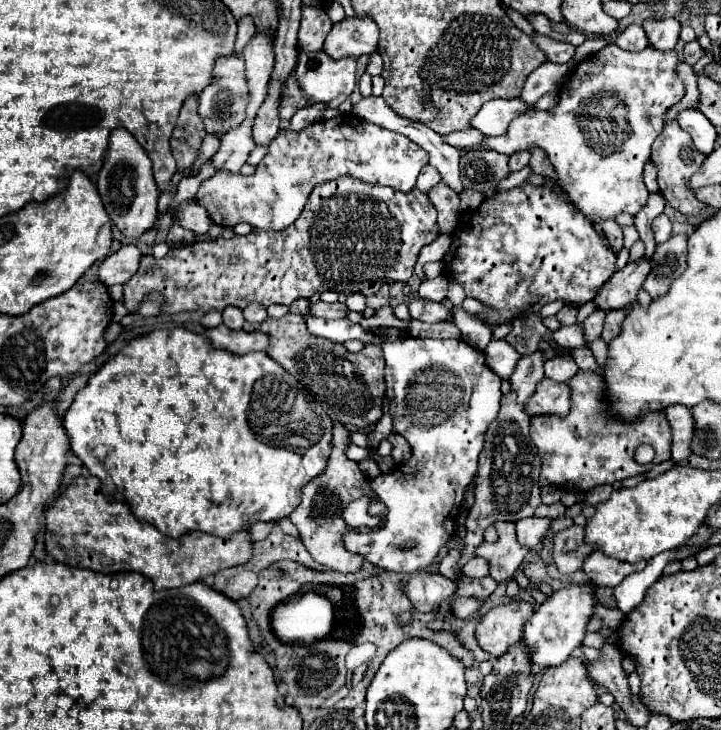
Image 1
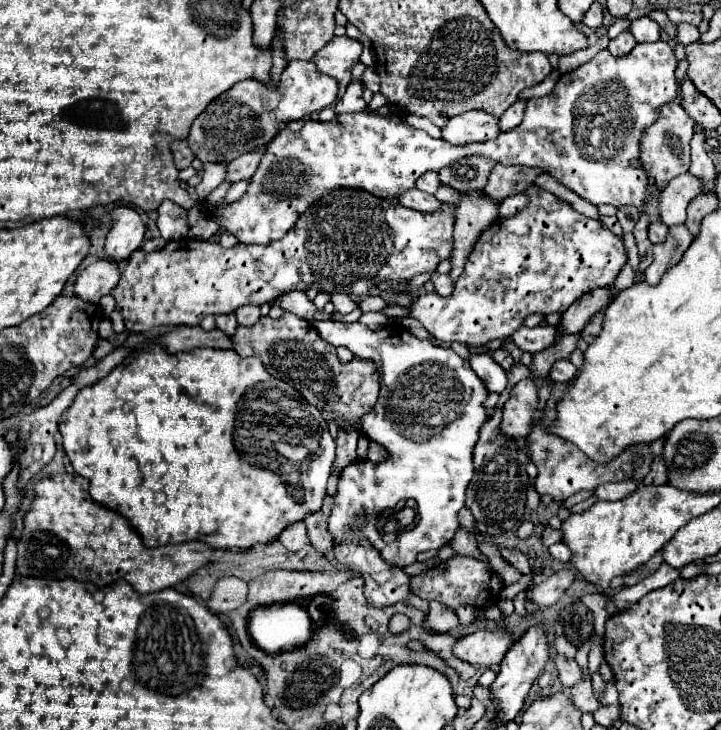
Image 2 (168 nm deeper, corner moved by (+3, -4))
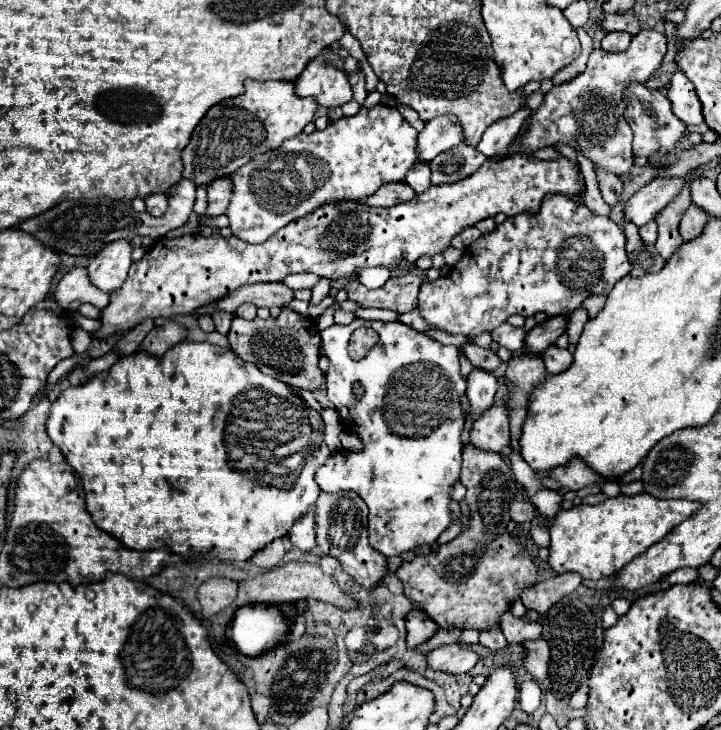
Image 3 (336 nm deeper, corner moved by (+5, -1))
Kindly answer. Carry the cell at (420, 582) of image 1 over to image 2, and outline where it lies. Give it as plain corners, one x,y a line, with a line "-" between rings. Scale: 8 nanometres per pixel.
342,541
342,543
334,543
334,557
354,569
356,573
360,573
364,577
364,595
368,599
370,605
374,607
386,607
386,605
394,605
398,601
408,601
414,591
410,587
410,575
404,573
404,571
398,571
394,567
386,567
386,561
378,555
378,551
374,551
374,547
370,547
370,543
352,543
352,541

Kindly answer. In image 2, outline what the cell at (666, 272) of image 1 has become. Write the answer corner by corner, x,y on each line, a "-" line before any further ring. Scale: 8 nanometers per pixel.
684,225
670,227
666,241
654,245
654,261
644,273
646,283
648,285
656,285
664,277
666,271
670,271
674,265
678,265
682,255
690,247
692,239
694,239
692,233

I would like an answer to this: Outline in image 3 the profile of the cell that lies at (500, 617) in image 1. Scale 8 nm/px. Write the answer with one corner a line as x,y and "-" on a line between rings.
450,644
450,646
440,646
436,650
432,650
426,656
426,664
432,670
444,672
444,674
464,674
470,672
470,668
478,662
478,656
460,646
460,644

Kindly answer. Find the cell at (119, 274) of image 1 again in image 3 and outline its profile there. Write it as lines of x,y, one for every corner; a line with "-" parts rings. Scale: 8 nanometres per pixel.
74,268
66,272
56,286
54,298
64,312
74,312
84,302
90,302
102,310
108,306
108,300
110,300
108,294
100,292
98,288
92,288
84,268

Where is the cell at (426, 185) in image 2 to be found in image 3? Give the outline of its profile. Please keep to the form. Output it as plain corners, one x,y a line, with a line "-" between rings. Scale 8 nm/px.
414,164
412,170
404,176
402,182
408,184
416,194
426,192
432,186
430,184
430,168
428,168
428,164

